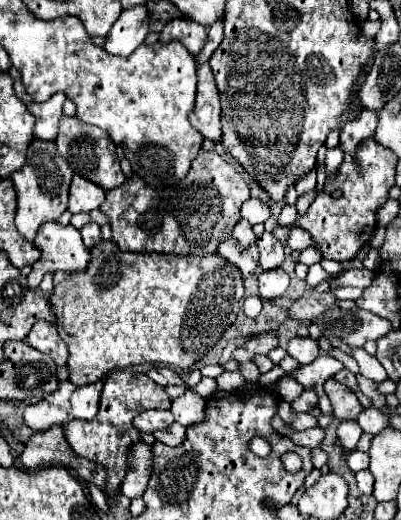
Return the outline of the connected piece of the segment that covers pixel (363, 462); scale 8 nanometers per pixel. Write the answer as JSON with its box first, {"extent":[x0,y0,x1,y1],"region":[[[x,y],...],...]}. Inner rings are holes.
{"extent":[347,449,369,473],"region":[[[355,449],[355,451],[347,457],[347,465],[349,465],[349,469],[351,469],[353,473],[357,473],[357,471],[361,471],[361,469],[367,469],[367,465],[369,465],[369,455]]]}

